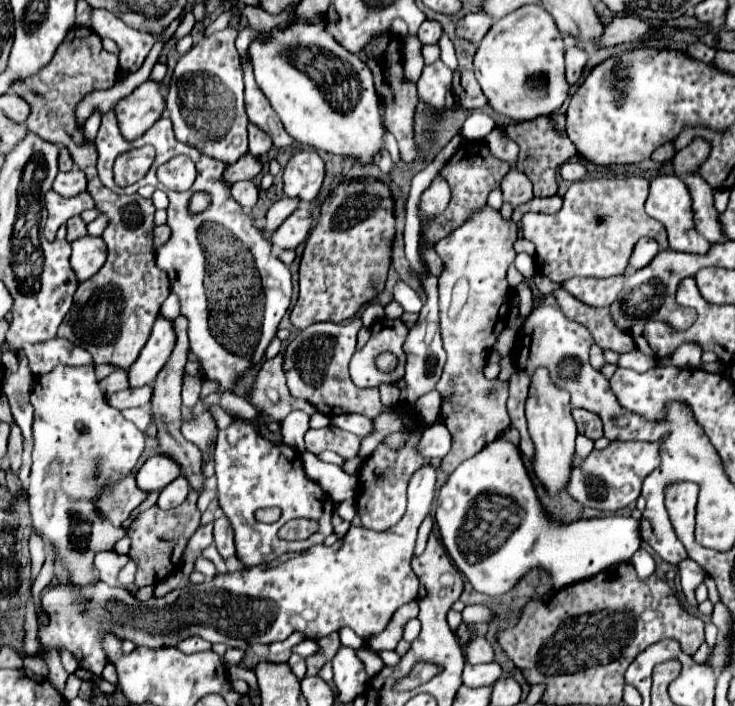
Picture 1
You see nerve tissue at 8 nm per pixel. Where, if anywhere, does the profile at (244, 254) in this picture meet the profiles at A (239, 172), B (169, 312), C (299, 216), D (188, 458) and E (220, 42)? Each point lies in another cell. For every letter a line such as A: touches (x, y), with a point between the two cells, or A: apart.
A: touches (224, 178)
B: touches (177, 302)
C: touches (271, 249)
D: touches (186, 332)
E: touches (196, 148)

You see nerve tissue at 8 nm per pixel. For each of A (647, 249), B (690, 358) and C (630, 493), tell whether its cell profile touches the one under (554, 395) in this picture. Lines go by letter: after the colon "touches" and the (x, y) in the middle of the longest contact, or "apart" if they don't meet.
A: apart
B: apart
C: touches (570, 470)

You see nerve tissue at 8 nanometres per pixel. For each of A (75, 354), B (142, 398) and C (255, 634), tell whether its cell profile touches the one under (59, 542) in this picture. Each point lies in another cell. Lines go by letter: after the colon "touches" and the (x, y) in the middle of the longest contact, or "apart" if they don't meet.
A: touches (65, 365)
B: touches (110, 405)
C: touches (85, 587)

